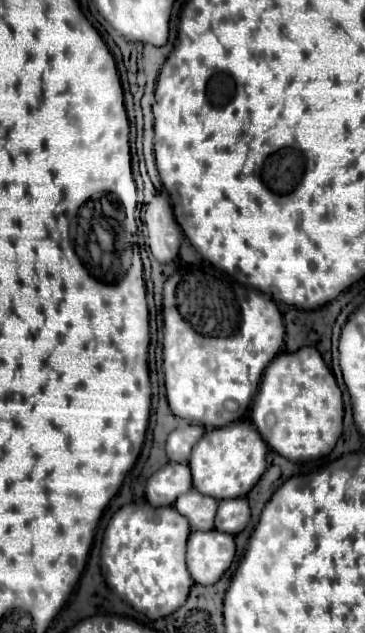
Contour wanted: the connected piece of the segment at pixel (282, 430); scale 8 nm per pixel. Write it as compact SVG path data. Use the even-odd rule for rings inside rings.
M301 347L295 353L279 353L273 359L273 363L269 363L269 367L263 371L261 389L251 407L251 421L255 423L267 445L289 461L321 459L333 451L335 443L343 433L343 397L341 397L341 389L335 383L333 373L327 369L315 347ZM267 415L275 417L273 427L265 423Z

